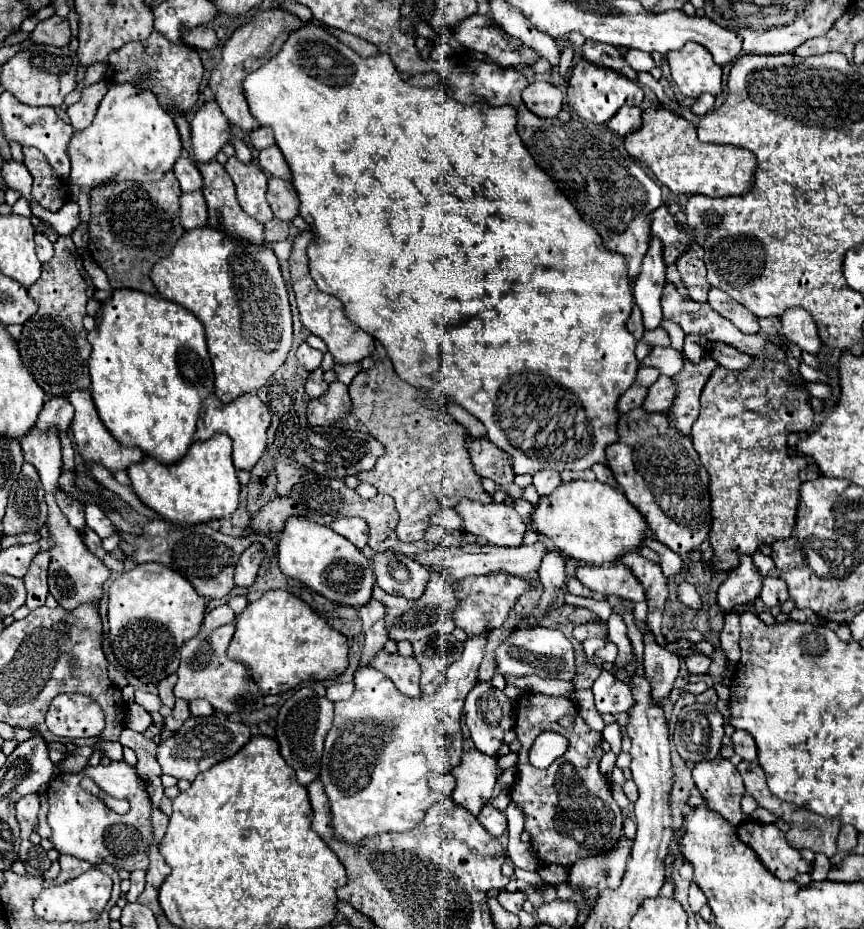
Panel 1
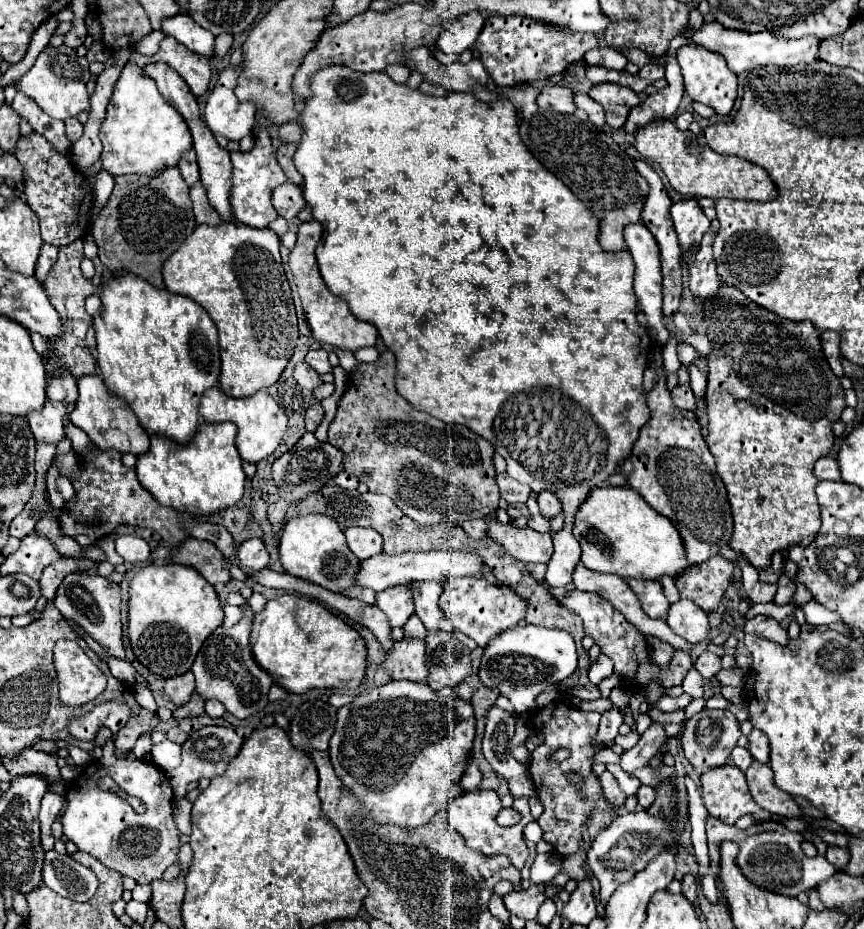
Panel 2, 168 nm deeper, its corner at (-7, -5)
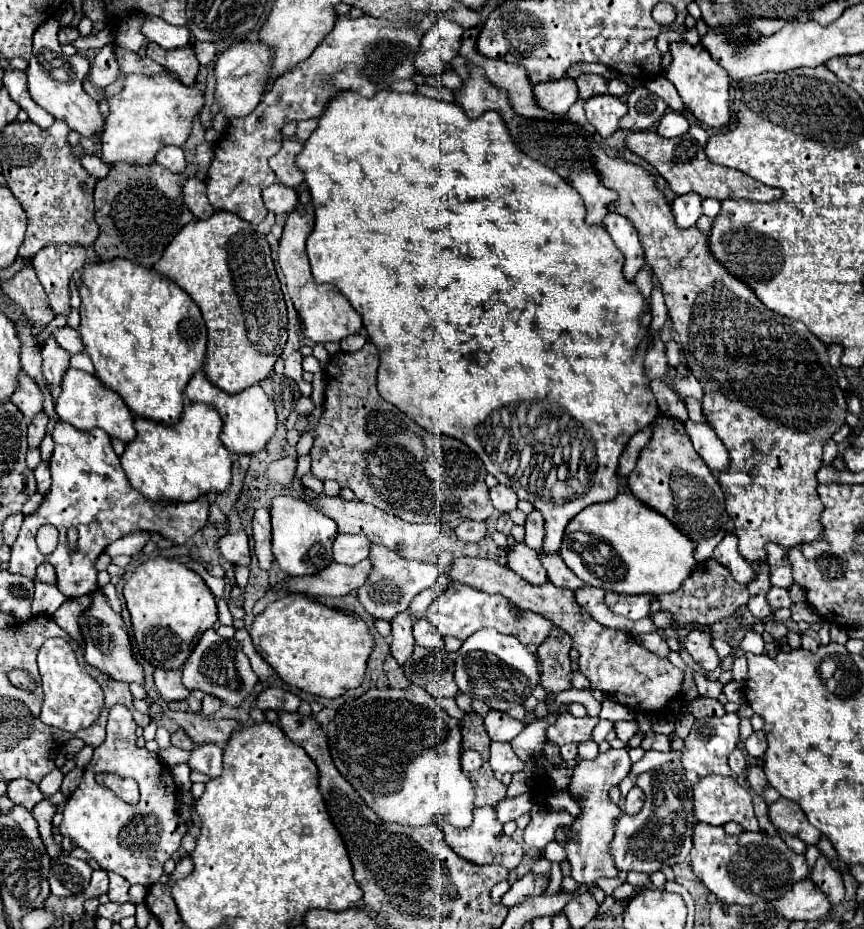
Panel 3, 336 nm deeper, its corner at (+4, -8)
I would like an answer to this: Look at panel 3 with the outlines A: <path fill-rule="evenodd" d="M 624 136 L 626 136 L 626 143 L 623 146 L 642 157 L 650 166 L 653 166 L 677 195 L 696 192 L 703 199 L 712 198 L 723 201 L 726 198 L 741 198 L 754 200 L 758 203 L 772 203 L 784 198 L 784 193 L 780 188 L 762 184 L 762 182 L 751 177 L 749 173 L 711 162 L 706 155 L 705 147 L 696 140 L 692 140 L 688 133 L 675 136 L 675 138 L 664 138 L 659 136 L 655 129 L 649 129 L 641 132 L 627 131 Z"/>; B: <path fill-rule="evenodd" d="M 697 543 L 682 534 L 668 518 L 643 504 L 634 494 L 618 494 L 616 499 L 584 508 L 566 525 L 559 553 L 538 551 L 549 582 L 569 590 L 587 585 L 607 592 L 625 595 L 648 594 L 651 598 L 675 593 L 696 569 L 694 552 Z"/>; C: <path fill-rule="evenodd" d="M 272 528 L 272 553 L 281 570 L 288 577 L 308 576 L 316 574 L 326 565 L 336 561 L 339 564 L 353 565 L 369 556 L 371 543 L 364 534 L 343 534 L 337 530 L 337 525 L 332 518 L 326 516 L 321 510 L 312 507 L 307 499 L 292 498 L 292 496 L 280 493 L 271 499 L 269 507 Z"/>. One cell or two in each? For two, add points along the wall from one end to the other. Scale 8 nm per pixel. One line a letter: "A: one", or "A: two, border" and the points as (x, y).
A: one
B: two, border (559, 553), (558, 555), (567, 567), (585, 584)
C: two, border (339, 533), (332, 542), (331, 555), (333, 560)

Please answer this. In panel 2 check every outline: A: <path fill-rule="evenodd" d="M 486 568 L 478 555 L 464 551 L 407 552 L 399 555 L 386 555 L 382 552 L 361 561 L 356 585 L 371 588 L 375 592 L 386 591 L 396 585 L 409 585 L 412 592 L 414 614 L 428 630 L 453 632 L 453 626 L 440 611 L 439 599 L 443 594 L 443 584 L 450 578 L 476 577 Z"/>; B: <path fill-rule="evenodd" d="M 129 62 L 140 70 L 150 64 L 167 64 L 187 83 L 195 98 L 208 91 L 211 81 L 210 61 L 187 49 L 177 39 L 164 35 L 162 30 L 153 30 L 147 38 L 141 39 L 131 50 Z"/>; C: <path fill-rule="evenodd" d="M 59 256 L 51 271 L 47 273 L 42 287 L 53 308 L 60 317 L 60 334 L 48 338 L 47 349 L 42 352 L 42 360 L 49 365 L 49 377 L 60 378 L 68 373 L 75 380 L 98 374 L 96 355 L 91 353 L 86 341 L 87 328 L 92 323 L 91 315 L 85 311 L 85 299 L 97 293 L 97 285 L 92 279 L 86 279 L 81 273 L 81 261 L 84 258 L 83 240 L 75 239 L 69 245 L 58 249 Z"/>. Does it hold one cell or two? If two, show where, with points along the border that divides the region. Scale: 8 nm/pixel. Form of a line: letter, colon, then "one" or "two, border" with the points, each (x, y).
A: two, border (408, 584), (412, 580), (430, 580), (442, 584)
B: two, border (165, 35), (160, 41), (158, 48), (150, 55), (133, 49)
C: one

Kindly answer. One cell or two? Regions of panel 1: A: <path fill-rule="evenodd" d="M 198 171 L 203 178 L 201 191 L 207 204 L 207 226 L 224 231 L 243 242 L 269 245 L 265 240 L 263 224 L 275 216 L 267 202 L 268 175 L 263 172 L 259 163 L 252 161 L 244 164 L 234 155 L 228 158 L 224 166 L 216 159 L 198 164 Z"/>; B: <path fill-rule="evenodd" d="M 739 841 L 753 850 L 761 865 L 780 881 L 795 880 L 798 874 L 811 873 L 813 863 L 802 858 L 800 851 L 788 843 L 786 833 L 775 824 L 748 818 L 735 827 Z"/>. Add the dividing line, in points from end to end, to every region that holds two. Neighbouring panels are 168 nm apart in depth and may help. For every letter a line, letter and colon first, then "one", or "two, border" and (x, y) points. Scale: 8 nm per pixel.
A: two, border (225, 165), (224, 169), (233, 182), (239, 205), (262, 225)
B: one

